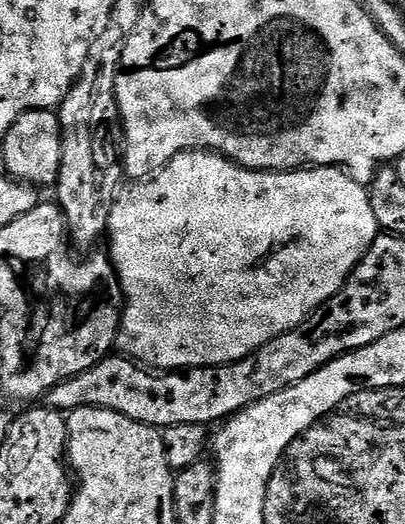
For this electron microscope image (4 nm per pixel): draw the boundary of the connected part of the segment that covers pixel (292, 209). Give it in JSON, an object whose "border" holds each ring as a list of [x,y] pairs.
{"border":[[[181,151],[156,175],[134,182],[125,200],[114,202],[109,215],[107,254],[121,282],[123,310],[121,330],[117,333],[116,346],[120,354],[150,368],[162,371],[181,371],[186,367],[218,367],[234,363],[267,345],[275,337],[295,329],[315,309],[319,309],[349,279],[357,262],[377,240],[379,228],[375,209],[371,209],[366,184],[356,183],[348,171],[339,167],[309,167],[296,171],[248,171],[232,159],[216,151]]]}

